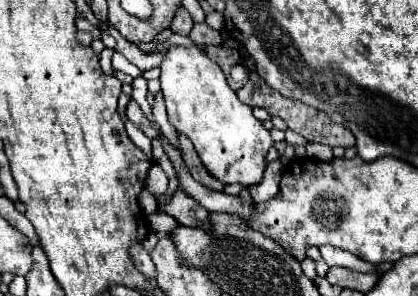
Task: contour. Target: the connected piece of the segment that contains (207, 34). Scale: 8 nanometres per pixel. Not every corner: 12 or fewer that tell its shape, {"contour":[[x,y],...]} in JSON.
{"contour":[[206,22],[194,24],[188,36],[198,46],[222,44],[220,32]]}

